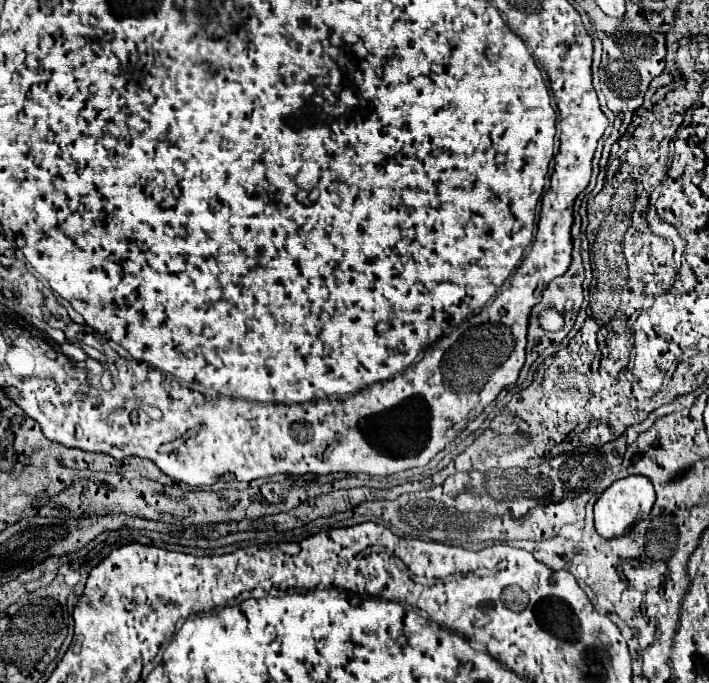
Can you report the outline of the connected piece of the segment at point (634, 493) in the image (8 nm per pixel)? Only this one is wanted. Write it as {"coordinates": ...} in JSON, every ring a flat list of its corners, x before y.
{"coordinates":[[628,476,608,486,594,504,594,526,602,538,618,538,644,520,654,506,654,486,644,476]]}

